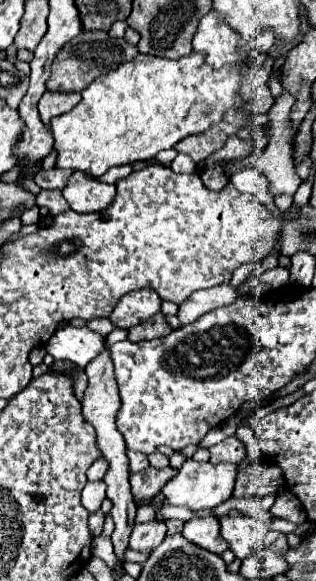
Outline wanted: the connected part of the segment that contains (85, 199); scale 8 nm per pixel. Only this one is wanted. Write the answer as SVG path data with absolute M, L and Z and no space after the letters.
M75 172L71 174L69 184L63 188L63 196L69 202L69 208L75 212L99 212L113 202L115 186Z

